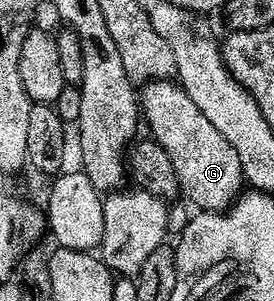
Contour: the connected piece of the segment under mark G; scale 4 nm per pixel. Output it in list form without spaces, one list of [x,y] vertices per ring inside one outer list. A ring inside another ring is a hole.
[[[169,79],[148,82],[140,90],[139,109],[144,124],[146,121],[153,132],[150,133],[152,140],[163,146],[171,159],[171,167],[175,167],[180,192],[186,193],[198,205],[198,210],[228,209],[243,189],[239,155],[235,155],[235,147],[231,147],[231,143],[227,143],[227,139],[215,131],[207,115],[203,115],[203,111],[191,103],[180,84]]]

